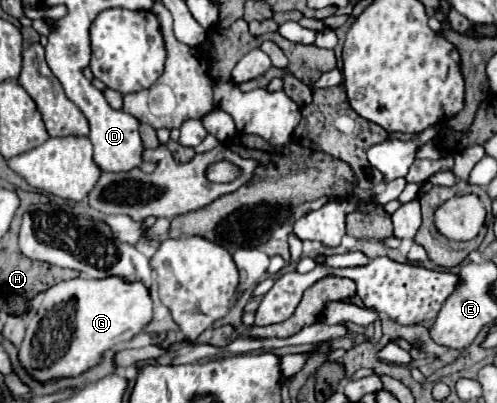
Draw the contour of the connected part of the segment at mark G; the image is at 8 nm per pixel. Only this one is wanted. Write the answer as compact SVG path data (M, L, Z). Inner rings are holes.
M115 276L103 280L75 278L59 282L43 294L41 306L27 324L17 360L39 384L81 376L97 366L103 354L115 344L139 334L149 324L151 314L153 300L141 282L127 284Z

